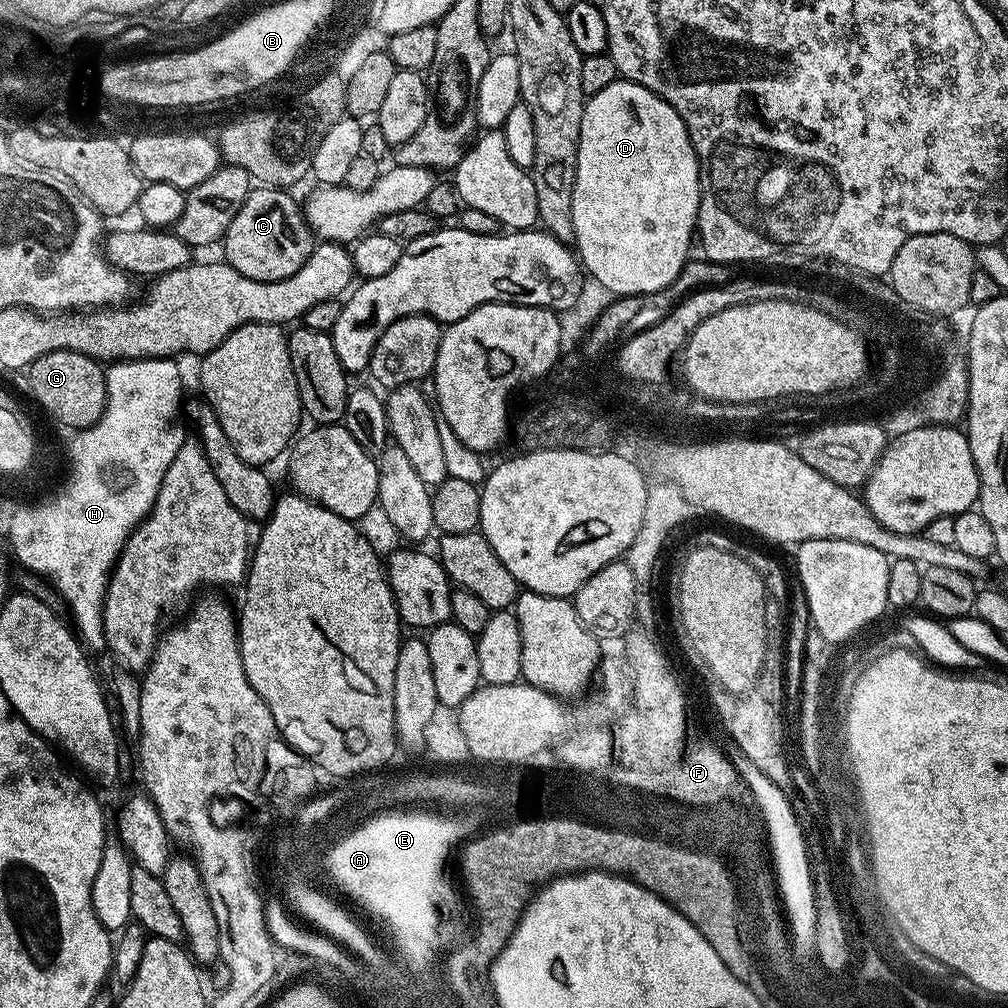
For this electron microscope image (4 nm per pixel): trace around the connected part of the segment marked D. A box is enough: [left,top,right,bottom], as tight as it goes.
[572,78,700,296]

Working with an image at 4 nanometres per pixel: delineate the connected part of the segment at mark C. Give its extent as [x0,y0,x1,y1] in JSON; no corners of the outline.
[222,186,314,282]

